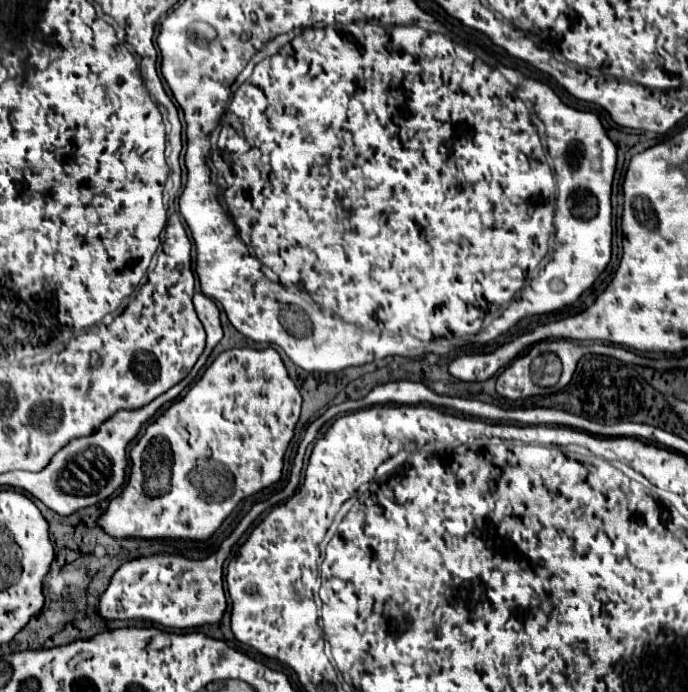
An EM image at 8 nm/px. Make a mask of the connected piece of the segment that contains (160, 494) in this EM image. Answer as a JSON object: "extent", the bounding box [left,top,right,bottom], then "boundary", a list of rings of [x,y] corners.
{"extent":[97,349,301,541],"boundary":[[[227,349],[223,351],[203,373],[203,377],[177,401],[173,401],[145,431],[145,435],[137,441],[137,445],[131,451],[131,473],[129,473],[129,481],[123,487],[123,491],[111,499],[107,511],[101,513],[101,517],[97,519],[97,525],[113,539],[129,539],[129,537],[139,537],[139,539],[173,539],[173,541],[207,541],[219,527],[221,523],[227,519],[227,515],[237,507],[237,503],[243,497],[249,497],[269,485],[273,485],[275,481],[279,481],[281,477],[281,469],[283,469],[283,455],[289,447],[289,441],[293,439],[293,429],[297,425],[301,413],[301,395],[295,387],[295,383],[291,381],[291,377],[287,375],[287,369],[279,357],[279,353],[275,349]]]}

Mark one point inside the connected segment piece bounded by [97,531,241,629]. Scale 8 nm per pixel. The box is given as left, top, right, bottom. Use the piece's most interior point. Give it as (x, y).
(168, 590)

